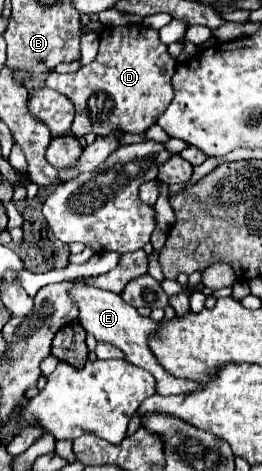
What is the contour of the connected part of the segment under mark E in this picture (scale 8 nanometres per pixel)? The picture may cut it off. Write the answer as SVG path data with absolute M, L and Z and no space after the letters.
M75 278L73 288L69 290L69 296L71 296L73 304L79 308L79 322L85 328L85 332L95 336L97 342L105 342L105 344L111 344L111 346L119 348L125 354L127 362L131 362L135 366L141 366L143 370L151 372L157 380L157 394L169 396L169 394L185 394L185 392L197 390L197 384L193 380L169 376L159 366L159 362L155 362L155 356L151 356L149 346L147 346L147 336L157 328L157 322L153 322L151 318L143 318L135 308L125 304L119 294L105 292L101 288L89 286L85 282L85 278Z

